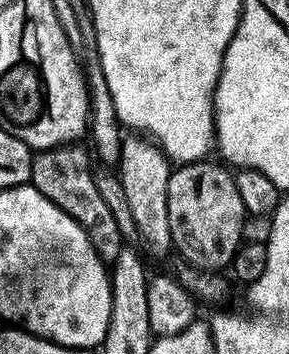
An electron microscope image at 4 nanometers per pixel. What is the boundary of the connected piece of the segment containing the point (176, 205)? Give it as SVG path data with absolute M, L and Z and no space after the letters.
M211 159L180 164L169 175L169 235L174 252L184 257L188 266L204 271L223 271L230 266L243 241L243 218L248 216L237 191L234 172L226 164L214 165Z

